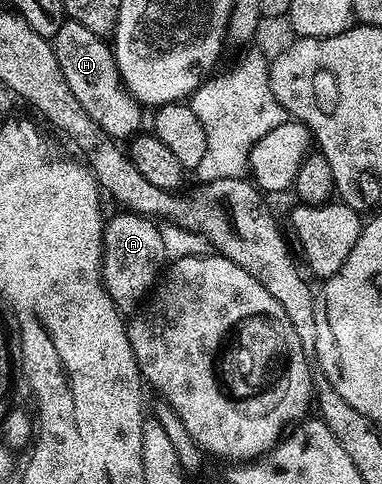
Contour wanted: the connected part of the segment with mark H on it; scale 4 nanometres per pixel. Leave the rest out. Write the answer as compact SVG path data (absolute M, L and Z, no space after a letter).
M67 21L54 34L52 46L64 73L64 81L68 81L68 89L76 93L76 101L84 105L84 113L88 113L88 117L92 117L92 121L96 121L96 125L100 125L100 129L104 129L104 133L113 139L133 140L143 130L144 108L120 84L111 44L103 36L92 33L92 29L84 29L84 25Z

